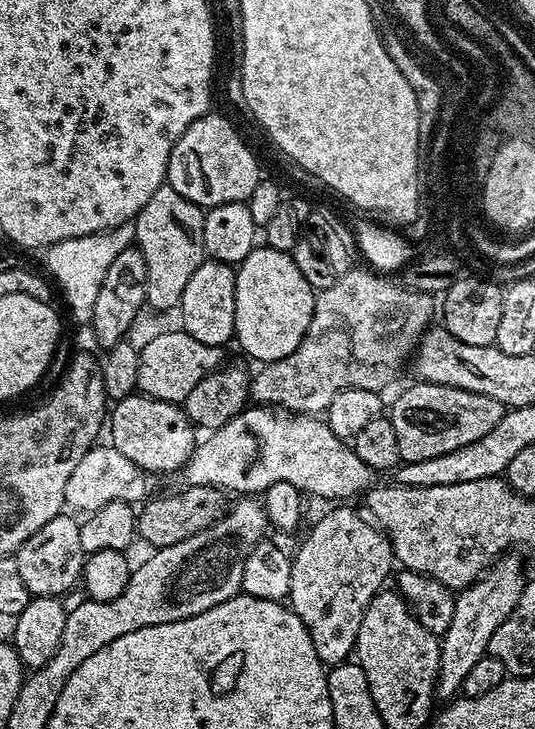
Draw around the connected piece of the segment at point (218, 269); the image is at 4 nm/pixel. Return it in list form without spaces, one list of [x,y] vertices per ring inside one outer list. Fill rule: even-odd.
[[[208,258],[202,266],[198,266],[198,270],[194,270],[190,282],[186,282],[186,290],[182,290],[178,315],[184,323],[181,324],[183,331],[189,332],[191,336],[198,338],[198,342],[206,346],[218,348],[227,345],[227,340],[233,339],[236,330],[236,274],[237,269],[233,265]]]

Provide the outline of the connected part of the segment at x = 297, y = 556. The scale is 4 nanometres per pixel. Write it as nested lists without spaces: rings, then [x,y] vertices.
[[[336,506],[333,512],[328,512],[312,529],[308,532],[308,537],[300,544],[300,549],[294,552],[292,556],[292,569],[290,570],[290,590],[286,597],[287,603],[292,609],[292,613],[297,616],[308,627],[310,638],[314,642],[314,650],[318,654],[318,658],[326,666],[335,666],[343,664],[353,655],[356,639],[358,638],[358,626],[362,626],[362,618],[364,612],[370,606],[372,601],[378,593],[385,587],[384,579],[392,572],[392,564],[394,565],[394,557],[392,555],[392,543],[388,541],[387,536],[375,523],[369,522],[363,515],[359,516],[356,512],[351,512],[348,506]]]

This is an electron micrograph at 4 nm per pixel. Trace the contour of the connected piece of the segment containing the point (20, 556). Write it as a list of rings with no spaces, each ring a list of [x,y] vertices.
[[[61,514],[54,518],[50,518],[50,522],[46,522],[46,526],[42,526],[42,530],[38,530],[38,534],[34,534],[30,538],[26,538],[26,542],[16,553],[14,553],[14,555],[18,562],[18,570],[22,574],[22,582],[26,582],[26,590],[29,594],[33,597],[63,597],[63,592],[70,591],[75,584],[77,587],[82,580],[86,553],[82,550],[80,520],[72,514]]]

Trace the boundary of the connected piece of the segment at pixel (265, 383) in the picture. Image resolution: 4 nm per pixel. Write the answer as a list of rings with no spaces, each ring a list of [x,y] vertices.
[[[364,268],[345,271],[338,282],[319,289],[314,314],[302,342],[284,360],[265,363],[261,367],[264,369],[251,377],[250,396],[253,401],[293,414],[324,414],[334,394],[347,388],[383,393],[384,387],[403,370],[404,363],[413,359],[420,341],[433,323],[432,315],[435,312],[437,315],[437,305],[436,308],[432,305],[426,293],[411,292],[400,284],[391,284],[387,275]]]

